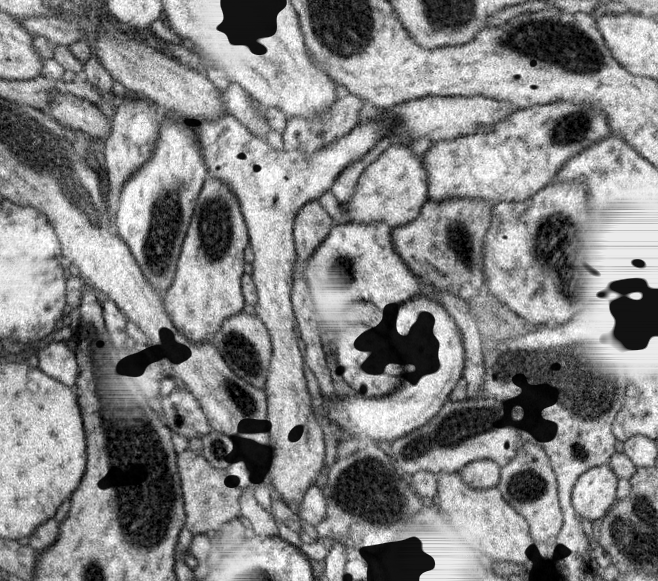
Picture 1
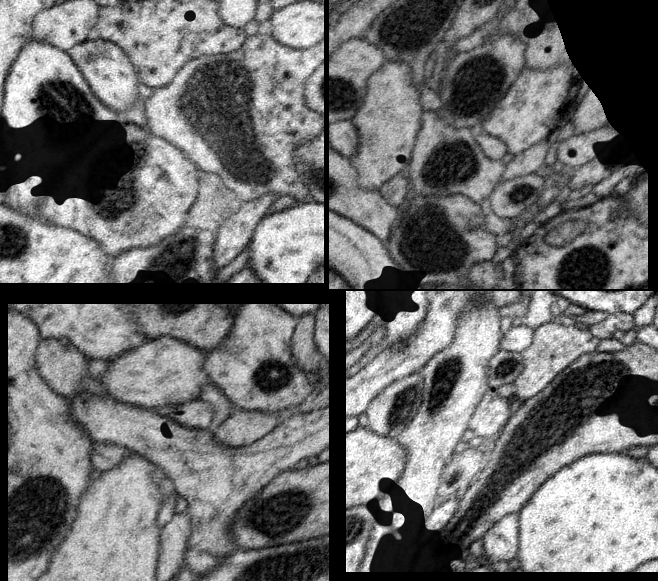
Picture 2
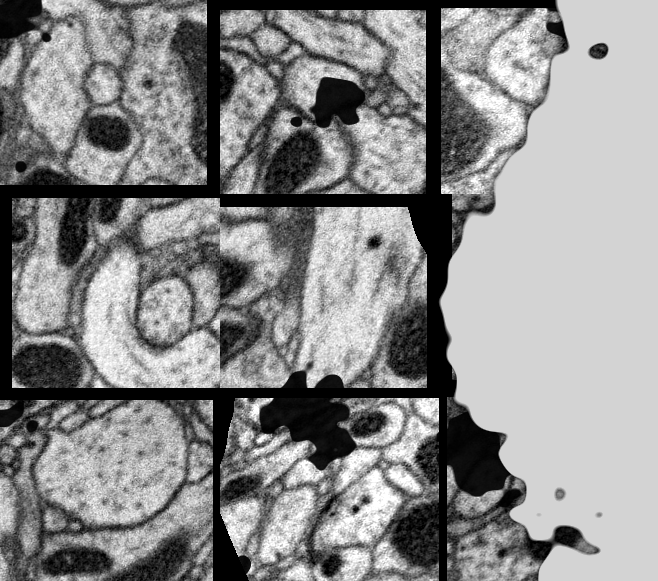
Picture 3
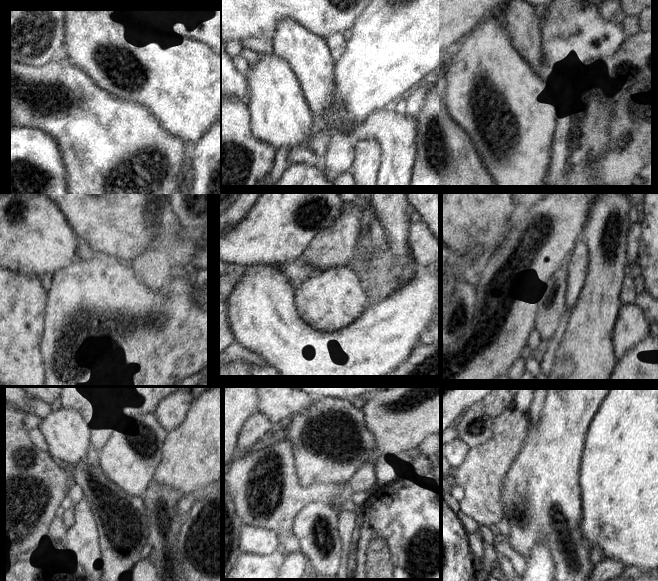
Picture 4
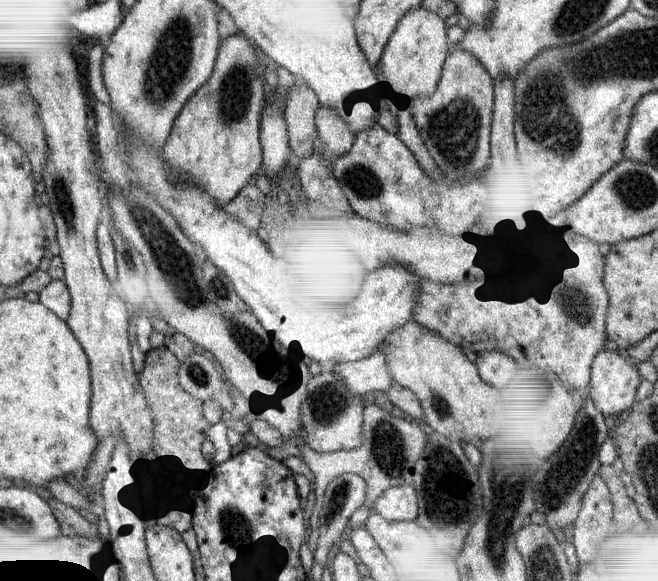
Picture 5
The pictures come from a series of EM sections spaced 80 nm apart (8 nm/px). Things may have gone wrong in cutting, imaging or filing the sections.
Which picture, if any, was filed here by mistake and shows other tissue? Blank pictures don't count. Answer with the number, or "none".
none

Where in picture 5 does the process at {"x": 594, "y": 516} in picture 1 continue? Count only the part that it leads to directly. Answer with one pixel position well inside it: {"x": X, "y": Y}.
{"x": 614, "y": 382}

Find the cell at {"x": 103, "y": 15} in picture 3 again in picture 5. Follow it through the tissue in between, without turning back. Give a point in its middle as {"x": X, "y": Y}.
{"x": 371, "y": 374}

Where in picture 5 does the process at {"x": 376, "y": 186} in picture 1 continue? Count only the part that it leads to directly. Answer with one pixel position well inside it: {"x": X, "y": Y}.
{"x": 411, "y": 65}

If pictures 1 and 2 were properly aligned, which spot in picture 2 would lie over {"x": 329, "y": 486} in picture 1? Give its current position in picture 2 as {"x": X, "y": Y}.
{"x": 448, "y": 270}

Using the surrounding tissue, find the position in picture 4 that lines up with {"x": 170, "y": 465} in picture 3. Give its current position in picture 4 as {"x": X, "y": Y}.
{"x": 637, "y": 374}

